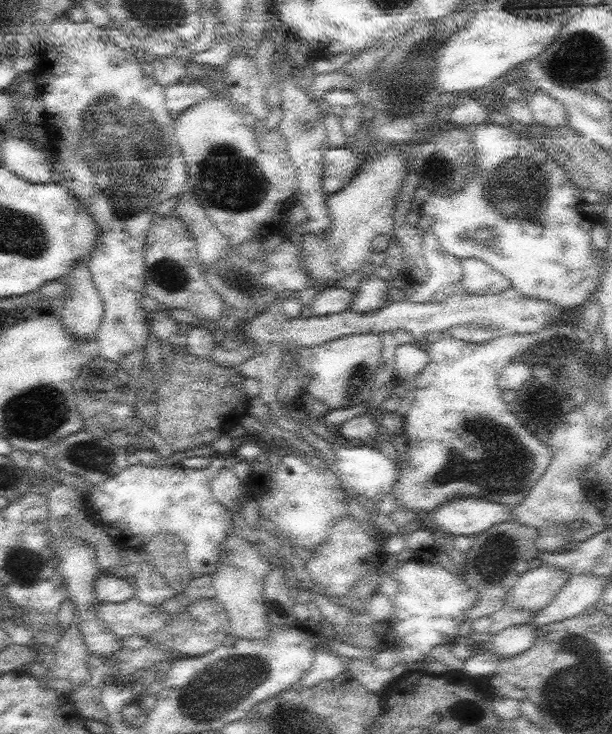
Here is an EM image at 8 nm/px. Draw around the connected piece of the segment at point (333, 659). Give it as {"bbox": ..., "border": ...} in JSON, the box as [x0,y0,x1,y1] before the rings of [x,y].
{"bbox":[299,652,349,690],"border":[[[315,652],[315,660],[309,668],[309,674],[305,674],[299,684],[301,688],[299,690],[305,690],[305,688],[313,688],[321,682],[327,682],[327,680],[333,680],[337,676],[349,676],[349,660],[347,658],[339,658],[337,654],[327,654],[327,652]]]}

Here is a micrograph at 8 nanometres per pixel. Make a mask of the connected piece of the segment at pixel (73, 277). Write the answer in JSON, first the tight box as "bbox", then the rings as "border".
{"bbox":[61,260,103,338],"border":[[[77,260],[69,274],[69,294],[61,310],[63,326],[77,338],[97,338],[97,330],[103,318],[103,298],[93,282],[89,262]]]}

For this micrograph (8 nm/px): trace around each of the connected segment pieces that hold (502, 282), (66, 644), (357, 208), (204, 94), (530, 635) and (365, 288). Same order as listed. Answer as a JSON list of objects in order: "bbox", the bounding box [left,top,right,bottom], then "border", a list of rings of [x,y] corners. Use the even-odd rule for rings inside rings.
[{"bbox":[459,258,511,294],"border":[[[461,258],[463,276],[459,282],[459,288],[467,294],[499,294],[503,290],[511,288],[511,282],[507,276],[491,268],[481,258]]]},{"bbox":[51,628,91,688],"border":[[[77,628],[67,630],[65,636],[63,636],[63,638],[59,640],[59,644],[55,646],[55,650],[57,650],[57,652],[55,652],[55,666],[51,668],[53,674],[55,674],[55,678],[57,678],[57,680],[67,678],[67,680],[73,682],[75,688],[87,686],[89,680],[91,680],[91,674],[89,674],[89,668],[85,666],[85,662],[87,662],[87,646],[85,646],[83,634],[81,634]]]},{"bbox":[303,148,407,284],"border":[[[385,148],[377,154],[367,154],[367,166],[357,174],[357,180],[327,198],[327,208],[333,218],[331,234],[323,240],[305,236],[303,242],[305,264],[313,276],[313,284],[327,278],[339,280],[347,274],[351,276],[365,262],[369,262],[369,244],[373,238],[377,234],[389,236],[395,232],[395,194],[407,172],[407,148]]]},{"bbox":[165,82,211,120],"border":[[[191,82],[191,84],[173,84],[167,86],[165,90],[165,106],[167,112],[171,116],[171,120],[175,120],[181,112],[185,112],[189,106],[211,98],[211,92],[207,86],[201,86],[199,82]]]},{"bbox":[487,622,537,658],"border":[[[531,622],[521,624],[521,626],[503,628],[495,636],[491,636],[491,640],[487,644],[487,652],[495,654],[497,658],[519,656],[519,654],[523,654],[525,650],[531,648],[531,644],[535,642],[535,636],[537,636],[535,632],[537,630],[533,630]]]},{"bbox":[353,274,389,318],"border":[[[375,274],[363,276],[363,282],[359,284],[353,298],[353,312],[365,318],[371,312],[381,310],[383,306],[387,306],[387,292],[389,292],[387,282],[383,282]]]}]

